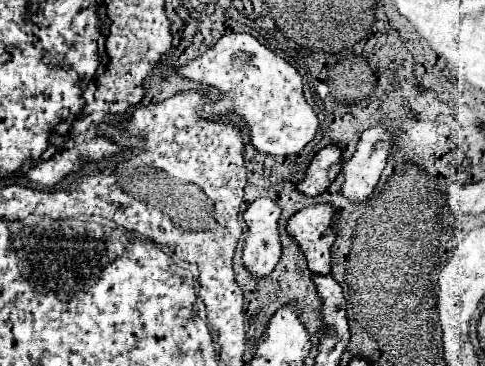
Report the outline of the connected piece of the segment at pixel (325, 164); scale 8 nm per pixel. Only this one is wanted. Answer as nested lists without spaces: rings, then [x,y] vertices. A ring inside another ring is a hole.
[[[329,144],[325,148],[321,148],[315,154],[315,158],[311,160],[311,166],[309,166],[305,178],[297,184],[297,188],[307,196],[317,196],[335,180],[335,176],[341,172],[343,164],[345,164],[343,150],[337,144]]]

